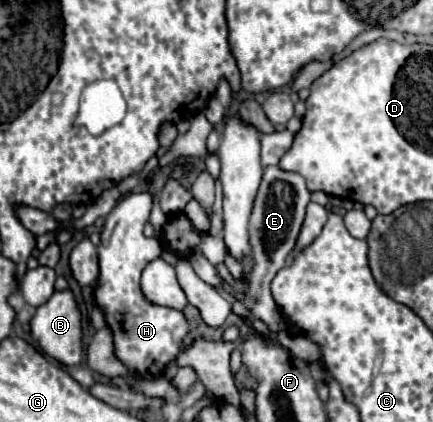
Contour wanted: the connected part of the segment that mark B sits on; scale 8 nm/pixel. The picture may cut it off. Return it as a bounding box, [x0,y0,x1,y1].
[31,290,83,366]

